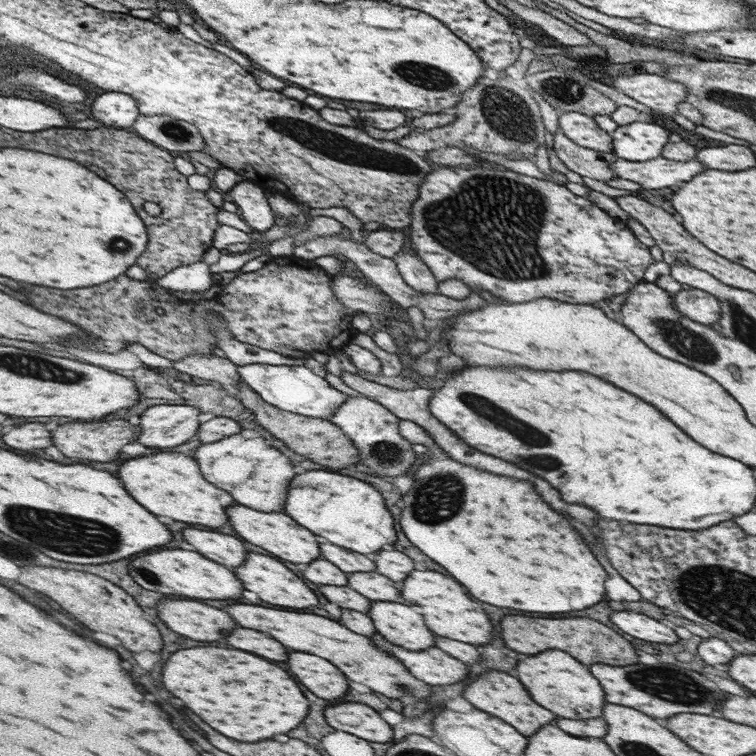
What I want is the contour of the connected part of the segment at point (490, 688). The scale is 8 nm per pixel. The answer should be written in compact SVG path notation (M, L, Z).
M486 670L480 676L474 676L468 686L464 688L462 694L470 704L473 704L478 710L484 710L492 716L498 716L500 720L508 722L510 726L514 726L516 730L520 730L520 734L524 736L532 736L540 726L544 724L552 724L556 720L556 716L550 710L544 710L542 706L538 706L530 694L524 690L524 686L510 674L498 672L498 670Z

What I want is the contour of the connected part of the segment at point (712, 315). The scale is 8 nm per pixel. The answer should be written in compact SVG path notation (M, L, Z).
M692 287L691 290L682 290L673 297L676 310L694 322L710 326L718 322L722 314L718 298L702 290Z

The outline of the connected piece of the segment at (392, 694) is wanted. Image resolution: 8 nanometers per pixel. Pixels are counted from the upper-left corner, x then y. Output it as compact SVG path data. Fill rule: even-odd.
M232 604L226 606L228 614L236 618L236 624L252 630L264 630L266 634L272 634L278 642L284 642L284 646L292 650L304 650L308 654L320 654L320 658L328 658L334 666L342 666L340 672L346 674L352 682L368 686L376 694L384 694L388 698L400 698L402 702L416 702L424 700L430 694L430 686L425 682L420 682L412 676L408 676L408 670L396 662L396 658L384 654L382 650L374 648L370 638L360 636L344 628L342 624L316 616L316 614L304 614L304 612L286 612L286 610L274 610L274 608L264 608L264 606L252 606L252 604Z

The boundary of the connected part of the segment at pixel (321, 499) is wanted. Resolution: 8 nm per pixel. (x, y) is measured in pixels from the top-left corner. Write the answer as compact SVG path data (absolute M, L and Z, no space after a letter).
M316 469L296 474L288 488L288 506L284 506L284 512L292 514L296 522L308 526L308 530L328 542L356 550L359 554L378 552L386 544L394 544L394 518L382 494L378 494L378 490L365 481L334 472Z

